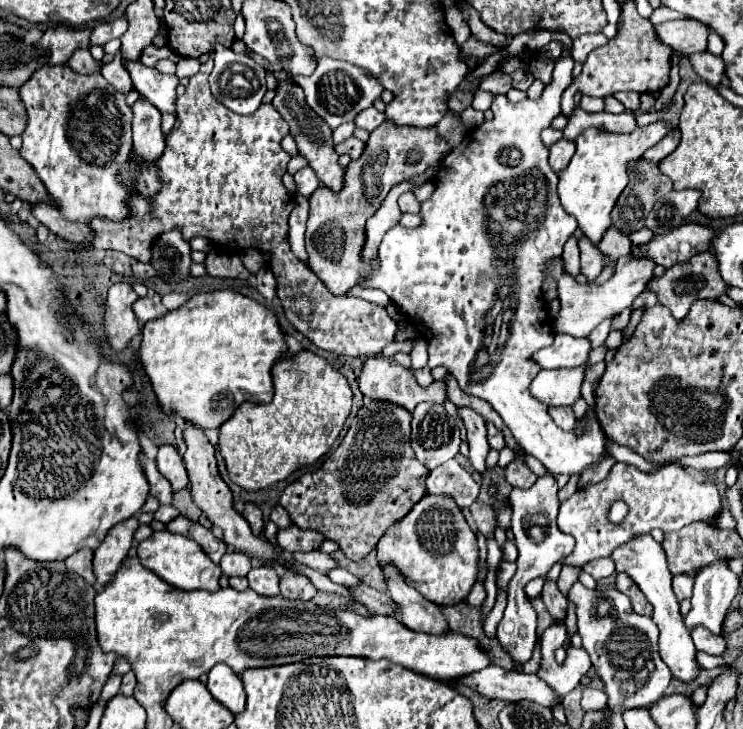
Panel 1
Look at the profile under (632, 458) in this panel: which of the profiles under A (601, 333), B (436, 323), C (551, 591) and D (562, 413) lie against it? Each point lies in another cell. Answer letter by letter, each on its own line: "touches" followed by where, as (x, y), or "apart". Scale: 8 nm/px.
A: apart
B: touches (604, 445)
C: apart
D: apart

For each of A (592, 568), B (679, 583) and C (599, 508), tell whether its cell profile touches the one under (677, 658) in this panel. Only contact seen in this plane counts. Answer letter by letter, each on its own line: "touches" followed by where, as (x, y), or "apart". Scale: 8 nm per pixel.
A: touches (613, 562)
B: touches (673, 591)
C: touches (628, 540)

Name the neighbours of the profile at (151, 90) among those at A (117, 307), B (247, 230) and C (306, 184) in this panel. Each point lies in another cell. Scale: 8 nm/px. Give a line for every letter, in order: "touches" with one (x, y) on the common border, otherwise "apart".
A: apart
B: touches (176, 106)
C: apart

